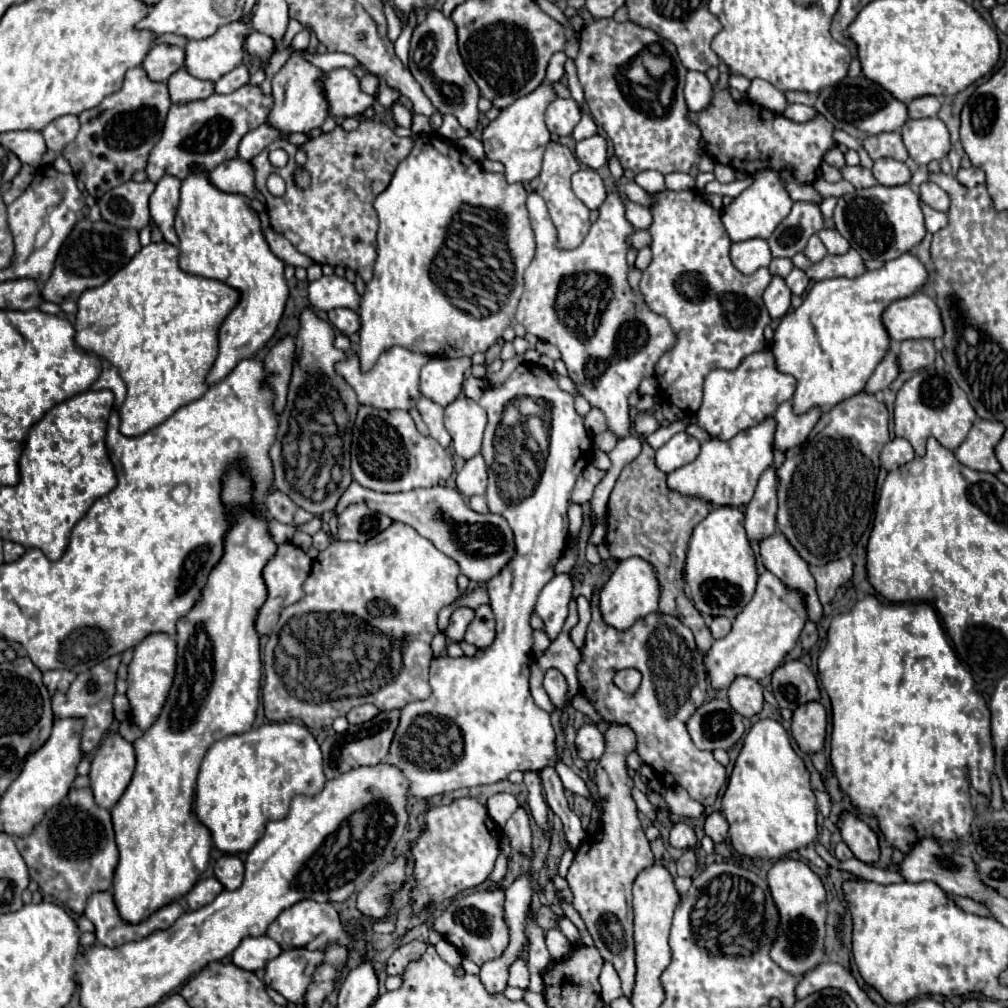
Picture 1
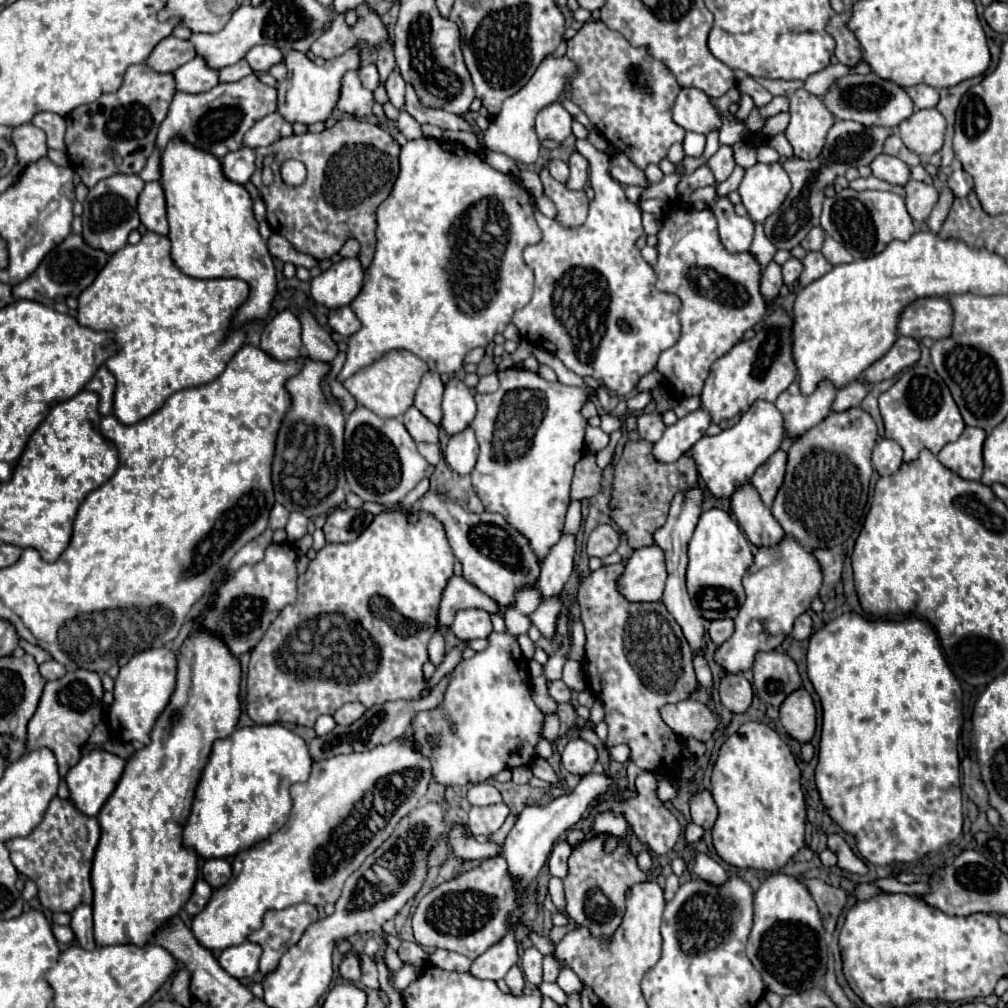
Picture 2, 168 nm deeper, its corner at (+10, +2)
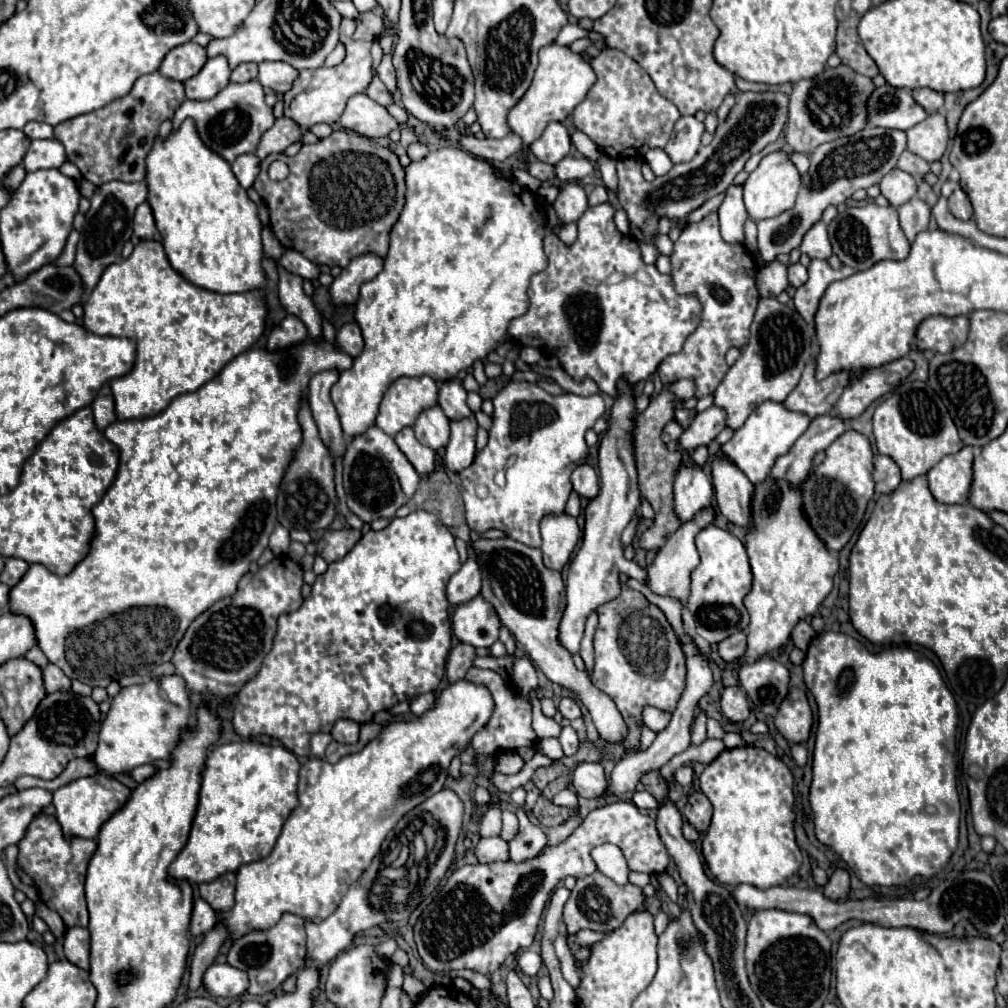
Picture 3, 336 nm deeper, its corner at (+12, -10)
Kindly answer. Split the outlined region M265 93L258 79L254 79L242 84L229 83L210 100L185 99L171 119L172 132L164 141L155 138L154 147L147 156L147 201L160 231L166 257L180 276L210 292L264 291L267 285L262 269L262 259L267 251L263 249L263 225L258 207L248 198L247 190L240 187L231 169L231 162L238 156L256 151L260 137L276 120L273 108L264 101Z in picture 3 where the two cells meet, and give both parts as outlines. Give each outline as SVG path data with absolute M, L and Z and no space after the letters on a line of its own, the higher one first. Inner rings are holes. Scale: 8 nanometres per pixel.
M258 79L248 83L229 83L210 100L185 99L175 110L172 117L172 131L176 132L186 119L193 120L205 147L229 163L234 162L240 155L254 153L260 137L274 124L276 117L273 108L265 101L265 89Z
M184 120L180 128L172 131L164 141L155 138L154 147L147 156L146 168L147 201L172 268L194 286L210 292L264 291L267 277L262 269L262 259L267 256L267 251L263 249L263 225L258 207L248 198L247 190L240 187L232 173L231 163L205 147L200 136L197 136L193 120Z

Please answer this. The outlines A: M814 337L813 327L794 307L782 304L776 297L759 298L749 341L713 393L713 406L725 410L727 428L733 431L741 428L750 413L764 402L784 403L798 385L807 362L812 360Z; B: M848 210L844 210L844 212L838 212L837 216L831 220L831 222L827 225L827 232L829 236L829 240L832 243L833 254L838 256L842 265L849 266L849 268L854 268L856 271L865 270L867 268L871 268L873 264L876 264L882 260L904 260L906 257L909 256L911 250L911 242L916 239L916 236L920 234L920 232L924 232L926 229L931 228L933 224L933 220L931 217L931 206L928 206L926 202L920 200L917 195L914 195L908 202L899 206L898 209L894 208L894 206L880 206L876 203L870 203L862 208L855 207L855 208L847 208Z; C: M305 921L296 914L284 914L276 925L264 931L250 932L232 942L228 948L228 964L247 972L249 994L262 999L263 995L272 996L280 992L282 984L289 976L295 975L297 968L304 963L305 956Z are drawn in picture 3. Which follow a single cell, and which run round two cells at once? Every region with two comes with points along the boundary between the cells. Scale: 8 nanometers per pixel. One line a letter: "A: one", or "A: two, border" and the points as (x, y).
A: one
B: two, border (897, 209), (899, 225), (903, 234), (910, 242)
C: one

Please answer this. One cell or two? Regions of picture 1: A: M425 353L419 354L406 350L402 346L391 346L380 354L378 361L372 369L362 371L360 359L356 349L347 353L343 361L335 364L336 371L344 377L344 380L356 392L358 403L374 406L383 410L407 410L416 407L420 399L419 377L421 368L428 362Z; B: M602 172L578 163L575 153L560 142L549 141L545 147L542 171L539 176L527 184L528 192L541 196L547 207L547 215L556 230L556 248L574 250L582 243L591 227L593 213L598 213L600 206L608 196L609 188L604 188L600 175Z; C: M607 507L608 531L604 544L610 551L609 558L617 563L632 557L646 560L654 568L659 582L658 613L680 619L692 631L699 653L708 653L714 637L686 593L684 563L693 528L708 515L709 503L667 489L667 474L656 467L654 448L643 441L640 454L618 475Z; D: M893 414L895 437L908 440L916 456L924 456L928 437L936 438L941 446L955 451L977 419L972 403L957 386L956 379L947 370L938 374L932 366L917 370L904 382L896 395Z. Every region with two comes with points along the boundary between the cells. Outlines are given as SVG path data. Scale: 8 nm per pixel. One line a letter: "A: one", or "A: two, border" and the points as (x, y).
A: one
B: two, border (582, 166), (570, 178), (571, 190), (593, 212)
C: one
D: one

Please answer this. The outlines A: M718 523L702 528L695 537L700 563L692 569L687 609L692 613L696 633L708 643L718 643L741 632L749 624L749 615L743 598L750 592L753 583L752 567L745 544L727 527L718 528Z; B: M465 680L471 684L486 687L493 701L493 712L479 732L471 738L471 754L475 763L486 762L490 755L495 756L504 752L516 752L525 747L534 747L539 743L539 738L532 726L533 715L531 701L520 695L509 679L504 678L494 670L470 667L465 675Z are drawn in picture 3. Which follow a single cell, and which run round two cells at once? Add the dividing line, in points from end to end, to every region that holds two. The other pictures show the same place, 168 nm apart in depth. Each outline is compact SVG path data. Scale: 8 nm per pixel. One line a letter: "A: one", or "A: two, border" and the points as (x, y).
A: one
B: one

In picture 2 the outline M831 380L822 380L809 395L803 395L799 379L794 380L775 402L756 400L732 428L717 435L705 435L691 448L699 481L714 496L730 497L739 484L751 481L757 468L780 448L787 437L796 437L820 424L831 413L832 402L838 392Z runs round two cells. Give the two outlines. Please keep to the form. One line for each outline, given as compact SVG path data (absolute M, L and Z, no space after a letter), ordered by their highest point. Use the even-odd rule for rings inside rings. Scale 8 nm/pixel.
M799 379L794 380L787 390L782 392L773 402L782 412L785 420L787 437L796 437L820 424L831 413L832 402L838 392L831 380L822 380L809 395L803 395L799 387Z
M756 400L732 428L717 435L705 435L692 446L699 481L714 497L727 499L739 484L751 481L757 468L780 448L785 438L787 430L782 412L773 402Z

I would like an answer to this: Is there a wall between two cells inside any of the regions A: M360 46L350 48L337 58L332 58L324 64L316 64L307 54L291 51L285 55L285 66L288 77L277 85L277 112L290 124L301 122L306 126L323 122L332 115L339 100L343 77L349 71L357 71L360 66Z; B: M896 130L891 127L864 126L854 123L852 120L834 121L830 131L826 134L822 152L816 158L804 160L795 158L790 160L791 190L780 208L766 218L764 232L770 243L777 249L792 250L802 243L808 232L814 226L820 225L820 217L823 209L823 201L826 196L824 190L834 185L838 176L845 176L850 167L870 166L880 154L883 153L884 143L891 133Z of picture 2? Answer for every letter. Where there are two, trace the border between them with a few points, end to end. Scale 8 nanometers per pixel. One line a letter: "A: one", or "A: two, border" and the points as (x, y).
A: one
B: one

